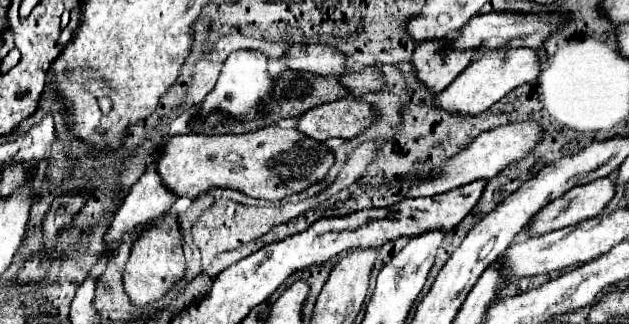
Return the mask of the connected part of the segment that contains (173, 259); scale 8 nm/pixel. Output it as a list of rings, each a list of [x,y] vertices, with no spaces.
[[[167,216],[161,218],[157,226],[149,226],[149,230],[145,230],[145,234],[141,234],[135,240],[123,272],[125,292],[135,306],[153,306],[155,302],[163,300],[165,294],[183,280],[183,276],[185,276],[183,236],[179,232],[179,222]]]

